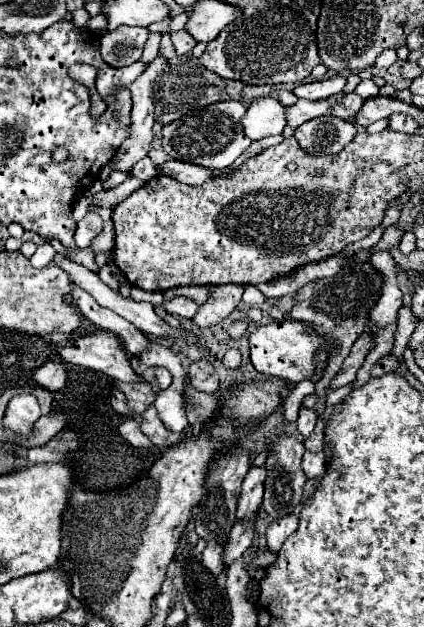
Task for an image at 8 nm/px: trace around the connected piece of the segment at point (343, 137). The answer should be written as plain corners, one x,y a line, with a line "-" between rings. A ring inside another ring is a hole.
323,115
307,121
295,129
295,139
309,153
339,153
349,141
353,141
357,127
349,121
341,121
333,115

